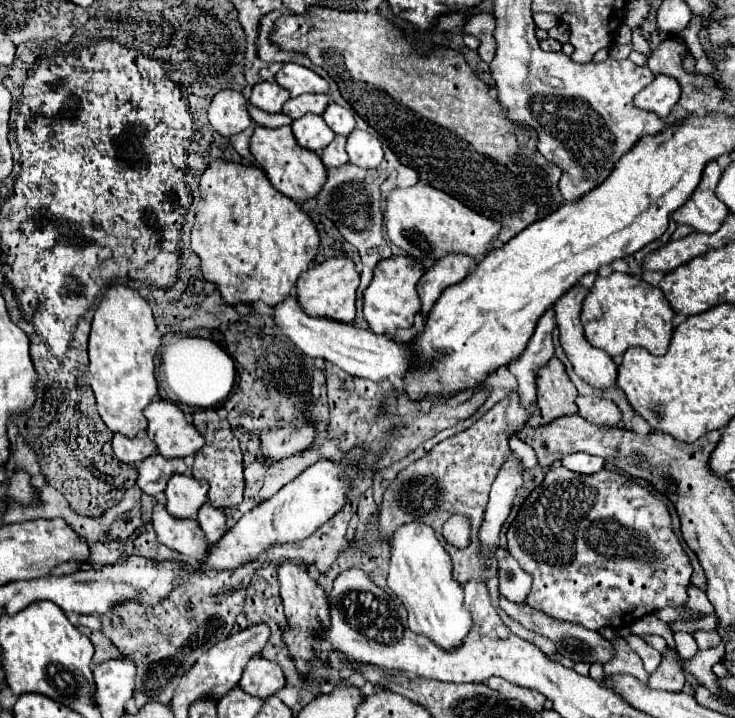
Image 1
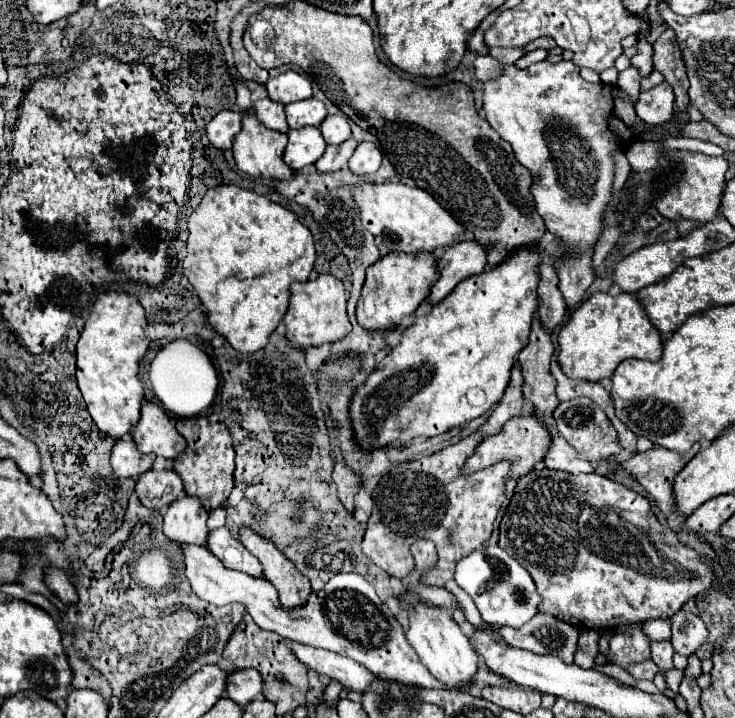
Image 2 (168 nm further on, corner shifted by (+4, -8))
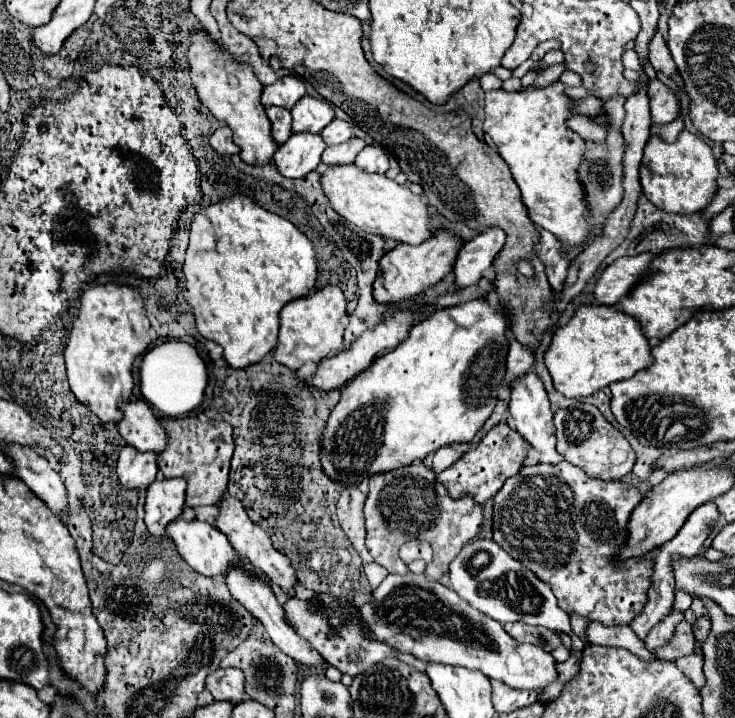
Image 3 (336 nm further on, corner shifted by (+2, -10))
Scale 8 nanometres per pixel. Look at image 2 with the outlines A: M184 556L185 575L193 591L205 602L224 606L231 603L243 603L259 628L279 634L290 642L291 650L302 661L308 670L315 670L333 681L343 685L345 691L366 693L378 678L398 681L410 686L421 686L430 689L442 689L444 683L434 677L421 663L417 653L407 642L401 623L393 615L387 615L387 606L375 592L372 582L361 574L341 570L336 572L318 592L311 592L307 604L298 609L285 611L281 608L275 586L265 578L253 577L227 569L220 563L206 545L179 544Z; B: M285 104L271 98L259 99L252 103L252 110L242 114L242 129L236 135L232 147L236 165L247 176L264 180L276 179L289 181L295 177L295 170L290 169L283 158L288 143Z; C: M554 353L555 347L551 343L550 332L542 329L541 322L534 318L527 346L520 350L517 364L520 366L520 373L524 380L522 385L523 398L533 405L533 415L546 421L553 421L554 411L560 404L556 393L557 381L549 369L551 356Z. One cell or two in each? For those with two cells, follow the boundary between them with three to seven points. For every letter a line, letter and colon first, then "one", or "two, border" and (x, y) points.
A: two, border (290, 642), (294, 641), (348, 656), (364, 664), (378, 677)
B: two, border (252, 110), (254, 116), (262, 124), (285, 133)
C: one

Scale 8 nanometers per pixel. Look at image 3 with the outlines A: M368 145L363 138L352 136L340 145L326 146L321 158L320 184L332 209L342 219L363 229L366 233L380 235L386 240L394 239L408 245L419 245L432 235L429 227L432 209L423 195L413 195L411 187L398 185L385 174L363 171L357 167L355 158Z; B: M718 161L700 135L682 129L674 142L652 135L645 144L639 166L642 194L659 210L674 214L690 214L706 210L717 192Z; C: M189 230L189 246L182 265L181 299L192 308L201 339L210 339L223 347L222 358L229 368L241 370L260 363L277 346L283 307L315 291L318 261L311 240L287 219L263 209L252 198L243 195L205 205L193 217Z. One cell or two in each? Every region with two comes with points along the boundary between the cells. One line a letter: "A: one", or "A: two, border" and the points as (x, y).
A: two, border (353, 163), (347, 162), (321, 166)
B: one
C: one

